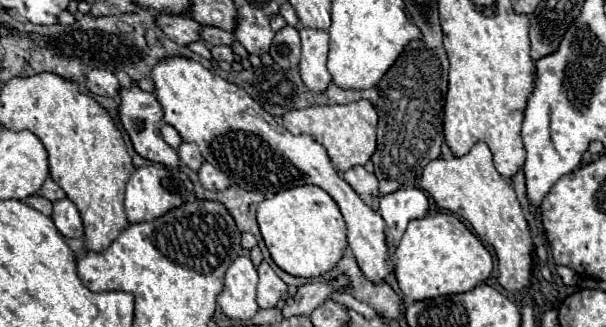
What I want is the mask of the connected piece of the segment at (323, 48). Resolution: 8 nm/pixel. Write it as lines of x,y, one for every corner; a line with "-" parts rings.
300,27
302,37
302,59
300,59
300,75
304,85
314,91
322,93
332,83
332,77
326,69
326,55
328,55
328,33
320,29
306,29

